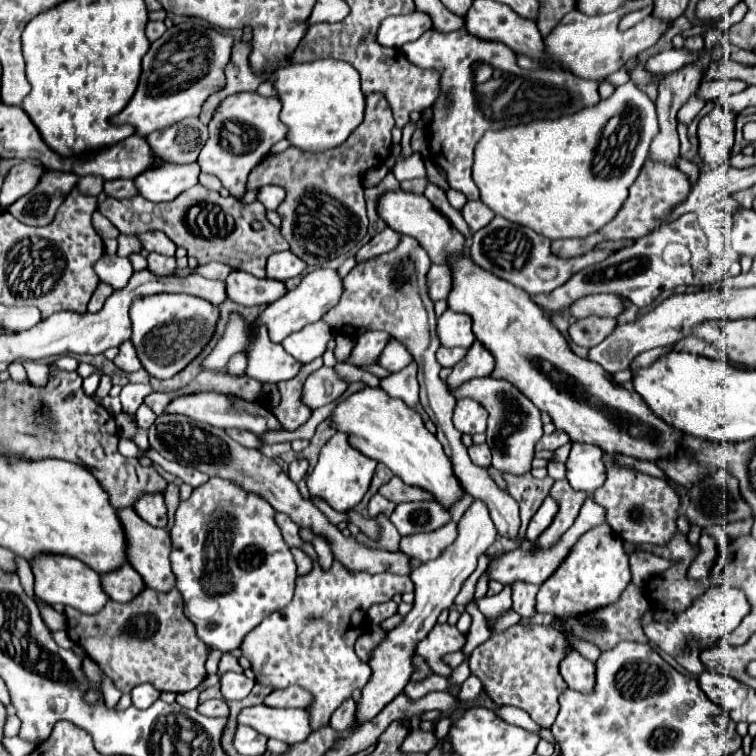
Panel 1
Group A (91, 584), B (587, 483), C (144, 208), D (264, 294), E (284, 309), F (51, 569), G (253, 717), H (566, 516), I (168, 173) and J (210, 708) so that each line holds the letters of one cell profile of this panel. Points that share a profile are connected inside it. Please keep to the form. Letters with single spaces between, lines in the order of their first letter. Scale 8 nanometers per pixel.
A F
B
C
D
E
G
H
I
J

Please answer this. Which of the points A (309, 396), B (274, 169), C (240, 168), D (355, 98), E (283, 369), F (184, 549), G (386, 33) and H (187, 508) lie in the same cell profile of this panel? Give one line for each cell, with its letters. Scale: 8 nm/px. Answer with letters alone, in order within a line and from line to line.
A
B
C
D
E
F H
G

